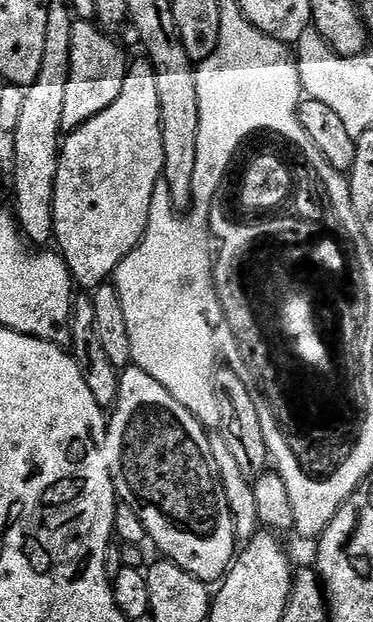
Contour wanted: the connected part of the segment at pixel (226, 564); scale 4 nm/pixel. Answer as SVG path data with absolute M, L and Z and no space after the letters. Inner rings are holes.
M135 367L120 373L116 403L107 422L106 455L117 498L129 505L138 519L142 519L148 541L156 544L167 560L190 571L190 575L202 582L219 582L232 568L238 552L238 538L236 521L232 518L230 503L214 463L214 451L210 451L209 430L195 415L186 411L186 407L182 407L182 403L158 383L158 379Z

